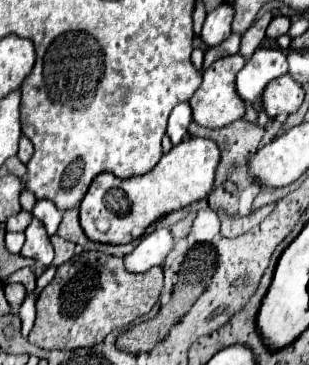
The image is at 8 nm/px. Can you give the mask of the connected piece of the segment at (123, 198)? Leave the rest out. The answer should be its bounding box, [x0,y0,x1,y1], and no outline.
[80,137,220,245]

